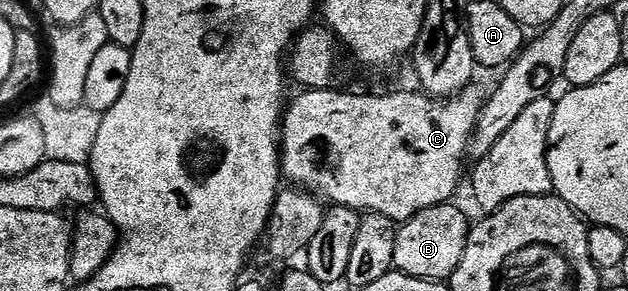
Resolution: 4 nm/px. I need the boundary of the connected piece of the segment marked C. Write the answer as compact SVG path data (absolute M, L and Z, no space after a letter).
M470 83L459 93L452 97L438 99L417 93L340 93L340 88L331 89L305 89L297 98L288 102L287 108L281 118L281 172L286 182L300 187L306 191L312 191L316 196L333 205L351 207L362 214L378 213L387 215L394 223L404 223L412 219L416 213L427 207L444 205L454 200L453 192L461 181L461 168L467 165L469 152L469 140L475 131L475 123L481 114L481 108L485 105L486 94L476 89L476 84Z

